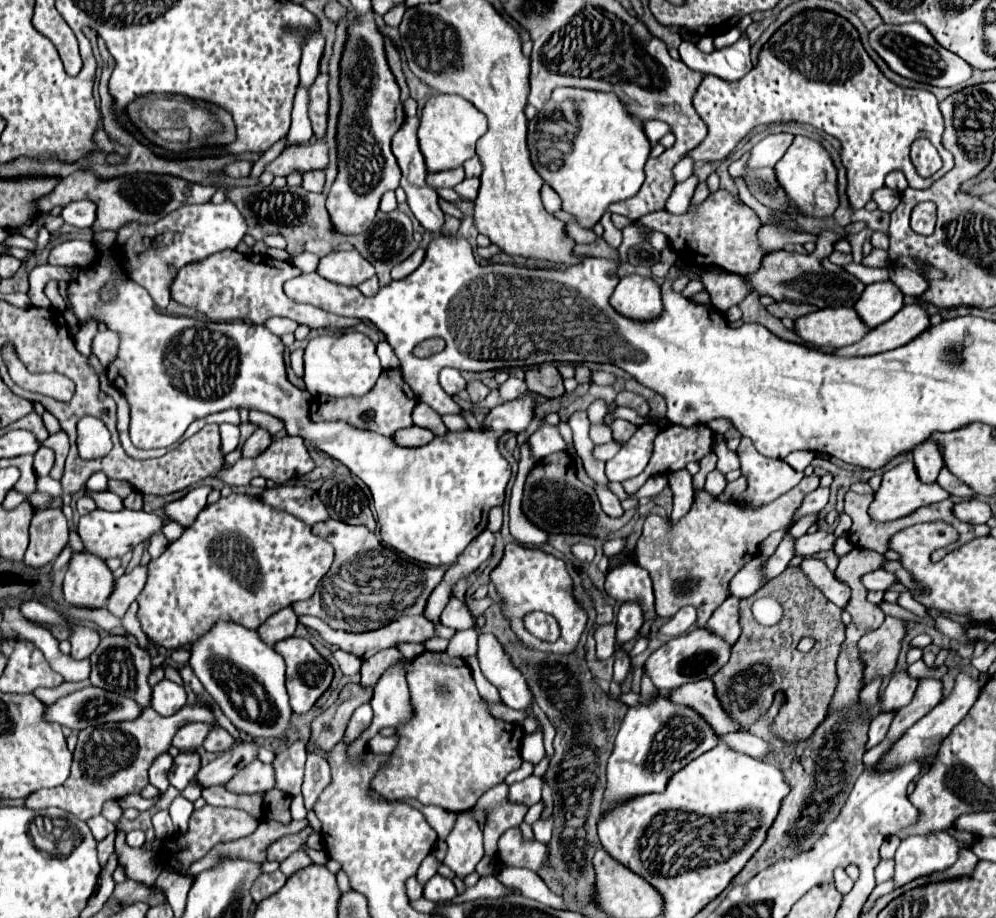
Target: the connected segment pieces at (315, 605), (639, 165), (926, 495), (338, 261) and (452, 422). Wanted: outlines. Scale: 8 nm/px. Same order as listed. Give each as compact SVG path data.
M325 520L315 524L313 532L335 548L335 560L319 582L315 594L305 602L293 604L297 616L311 614L337 630L367 632L389 624L397 616L423 614L427 598L443 580L443 568L423 568L417 562L399 556L397 552L385 548L377 534L367 526Z
M557 88L553 92L545 108L529 122L527 146L531 152L533 168L559 194L563 202L563 212L571 214L581 228L593 228L607 212L609 204L631 198L639 192L645 180L643 166L651 150L641 122L633 120L633 116L629 116L625 108L621 108L617 96L613 96L611 92L581 88Z
M907 460L907 462L895 466L895 468L891 468L891 470L887 470L883 474L881 488L875 492L873 502L869 506L869 516L875 522L891 522L891 520L909 516L911 512L915 512L921 506L927 506L927 504L933 504L933 502L941 502L945 498L949 498L949 492L943 490L937 482L935 484L921 484L921 480L917 478L913 462Z
M337 250L319 260L317 274L335 284L359 286L361 282L375 274L375 268L357 250L349 252Z
M461 414L443 416L443 422L445 422L445 426L449 428L449 432L463 432L463 430L467 430L467 428L469 428L469 424L467 424L465 416L461 416Z

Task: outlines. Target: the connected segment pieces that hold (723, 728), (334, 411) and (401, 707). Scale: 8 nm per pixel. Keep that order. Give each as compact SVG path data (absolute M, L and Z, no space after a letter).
M709 678L683 684L671 692L667 692L667 696L671 702L695 710L715 730L715 734L727 734L727 732L739 730L737 724L733 724L729 720L729 716L725 716L725 712L721 712L721 704L717 704L715 688Z
M387 368L381 372L373 392L369 396L349 396L349 398L329 398L327 402L315 402L311 406L311 420L313 422L327 422L327 420L343 420L353 424L361 430L397 430L399 426L411 426L413 422L413 408L417 406L417 396L409 388L403 378L401 368Z
M399 660L393 666L389 666L375 686L375 694L371 700L375 716L367 728L371 732L371 738L377 735L377 730L385 727L397 728L399 724L407 722L411 716L405 664L407 662Z

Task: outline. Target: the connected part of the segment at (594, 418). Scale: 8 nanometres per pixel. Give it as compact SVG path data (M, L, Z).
M595 400L589 408L587 408L587 416L591 420L591 424L601 424L603 416L607 414L607 402L605 400Z

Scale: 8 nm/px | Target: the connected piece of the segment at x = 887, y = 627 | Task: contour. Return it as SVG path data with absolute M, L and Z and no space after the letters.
M887 616L885 622L859 640L859 656L863 664L863 686L879 678L889 678L899 656L899 642L905 636L905 624L899 618Z

